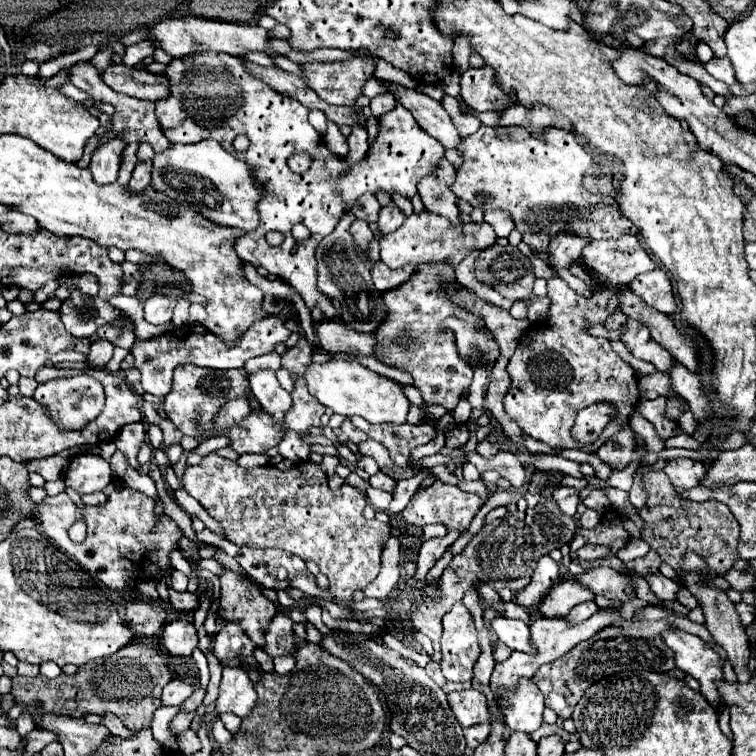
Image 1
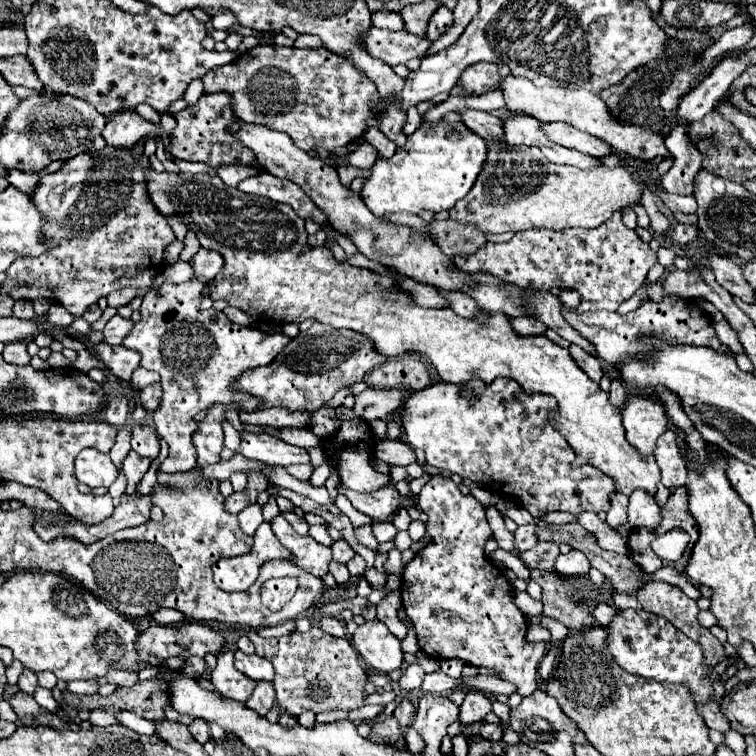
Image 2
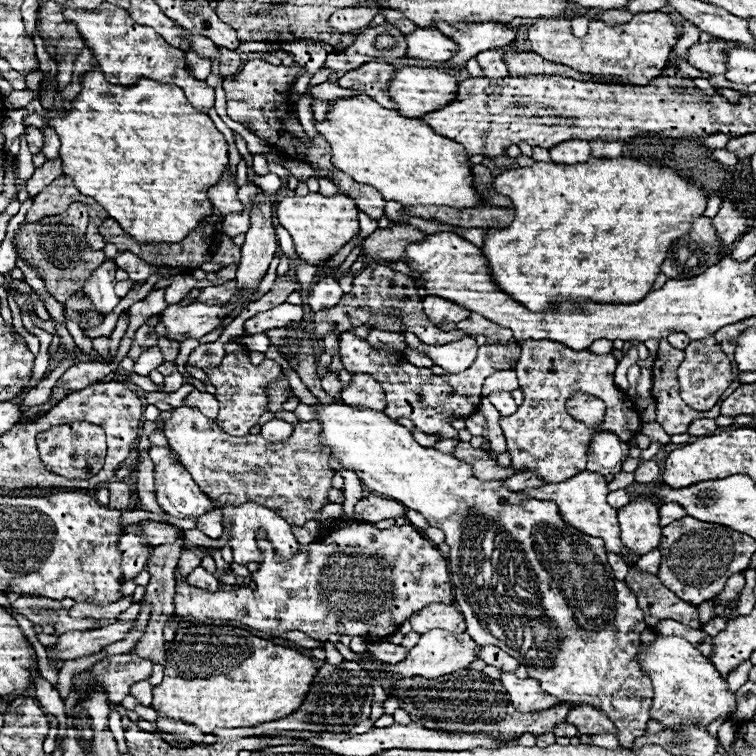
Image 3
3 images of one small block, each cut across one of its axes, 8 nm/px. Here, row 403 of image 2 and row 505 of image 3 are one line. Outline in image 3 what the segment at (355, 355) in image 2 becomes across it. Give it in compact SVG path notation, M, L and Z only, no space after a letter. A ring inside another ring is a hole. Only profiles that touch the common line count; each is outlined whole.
M192 406L170 408L170 414L172 416L162 426L170 448L180 456L180 462L188 468L202 492L212 496L218 504L254 502L276 510L290 526L304 526L310 520L318 520L320 510L328 504L328 490L332 488L330 482L336 472L330 466L328 452L318 448L320 426L314 420L298 422L294 426L292 436L284 442L268 442L260 434L230 436L224 430L220 430L212 418L206 418L198 408Z

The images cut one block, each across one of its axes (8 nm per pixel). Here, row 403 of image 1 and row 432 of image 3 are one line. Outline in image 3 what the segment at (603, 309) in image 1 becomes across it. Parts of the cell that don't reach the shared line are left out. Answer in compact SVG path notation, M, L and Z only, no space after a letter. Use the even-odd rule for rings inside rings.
M526 340L522 344L522 356L516 364L524 402L518 406L516 414L500 418L512 468L518 472L534 472L546 482L568 480L586 470L592 428L572 418L566 410L566 402L576 392L602 398L606 402L606 416L600 428L616 434L624 442L632 440L640 430L642 420L636 404L614 384L616 367L617 360L612 353L598 356L590 350L576 352L564 348L564 344L552 344L552 340Z

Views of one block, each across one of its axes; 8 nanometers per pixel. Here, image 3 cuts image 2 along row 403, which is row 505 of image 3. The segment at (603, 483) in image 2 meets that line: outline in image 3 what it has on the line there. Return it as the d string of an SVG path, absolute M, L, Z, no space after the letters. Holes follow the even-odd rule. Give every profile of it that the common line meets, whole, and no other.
M318 404L318 408L314 410L318 424L322 426L320 432L320 448L328 448L330 454L334 458L340 460L342 468L352 470L358 474L358 478L362 480L364 488L382 496L388 496L390 500L398 500L400 504L404 504L410 510L420 512L430 526L436 526L440 530L444 530L446 534L446 544L450 546L450 578L454 588L454 600L460 608L460 612L464 614L466 626L468 626L468 634L472 636L472 640L476 644L494 644L498 648L504 648L504 652L508 652L512 658L518 660L518 664L524 664L528 668L536 668L536 670L528 670L528 674L538 680L544 688L544 692L548 692L550 696L556 696L560 702L570 702L570 704L590 704L596 710L604 712L616 726L616 736L620 740L620 744L624 748L632 748L634 740L638 736L644 736L646 730L646 722L650 720L650 698L652 698L652 688L648 688L648 678L644 678L644 674L640 672L640 664L636 664L636 644L640 642L640 634L644 630L648 630L648 624L642 622L642 610L636 604L636 596L634 592L620 580L612 580L612 570L608 568L606 562L606 550L604 550L604 542L596 540L594 536L584 536L582 532L576 532L576 528L568 528L568 524L564 524L564 520L560 520L560 514L556 512L556 504L548 502L548 500L530 500L526 496L520 496L518 492L510 492L506 490L500 482L492 480L478 480L472 476L472 466L468 466L466 462L454 458L452 454L442 454L434 448L424 448L420 446L412 434L408 432L408 428L396 424L394 420L390 420L388 416L384 416L382 412L376 410L356 410L348 404Z

